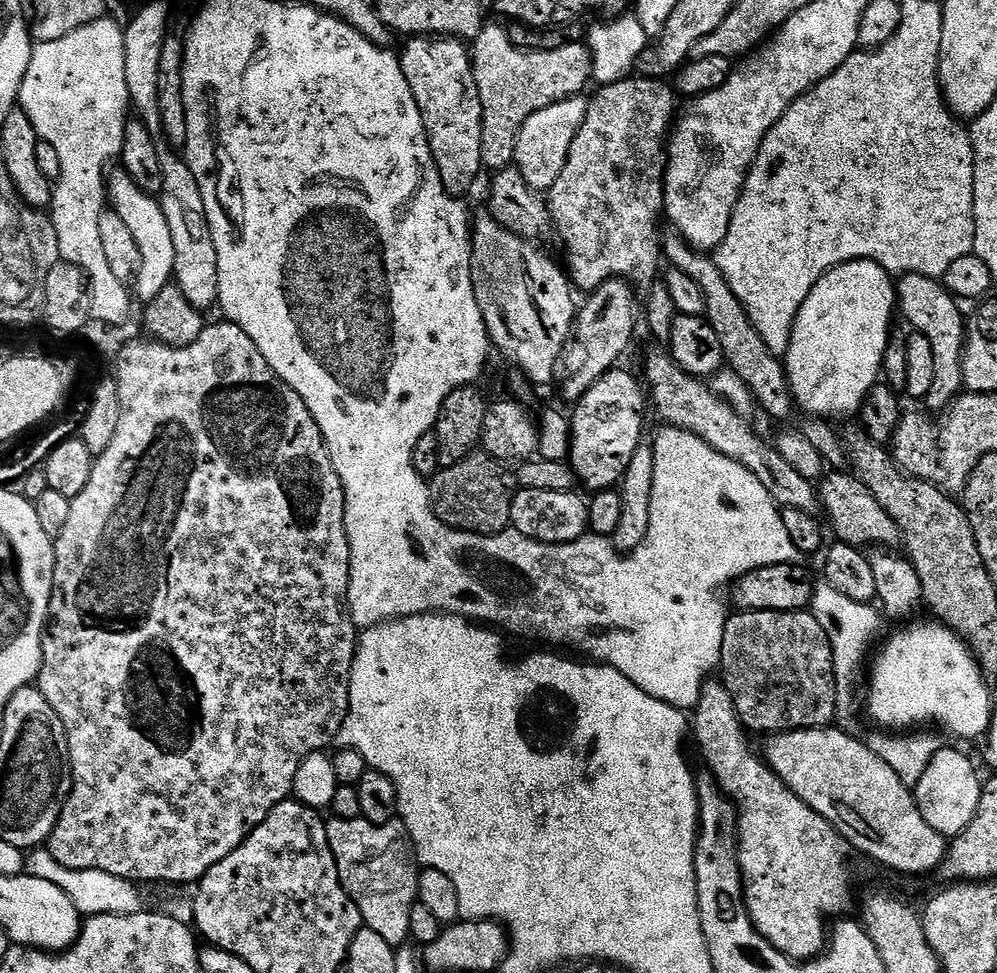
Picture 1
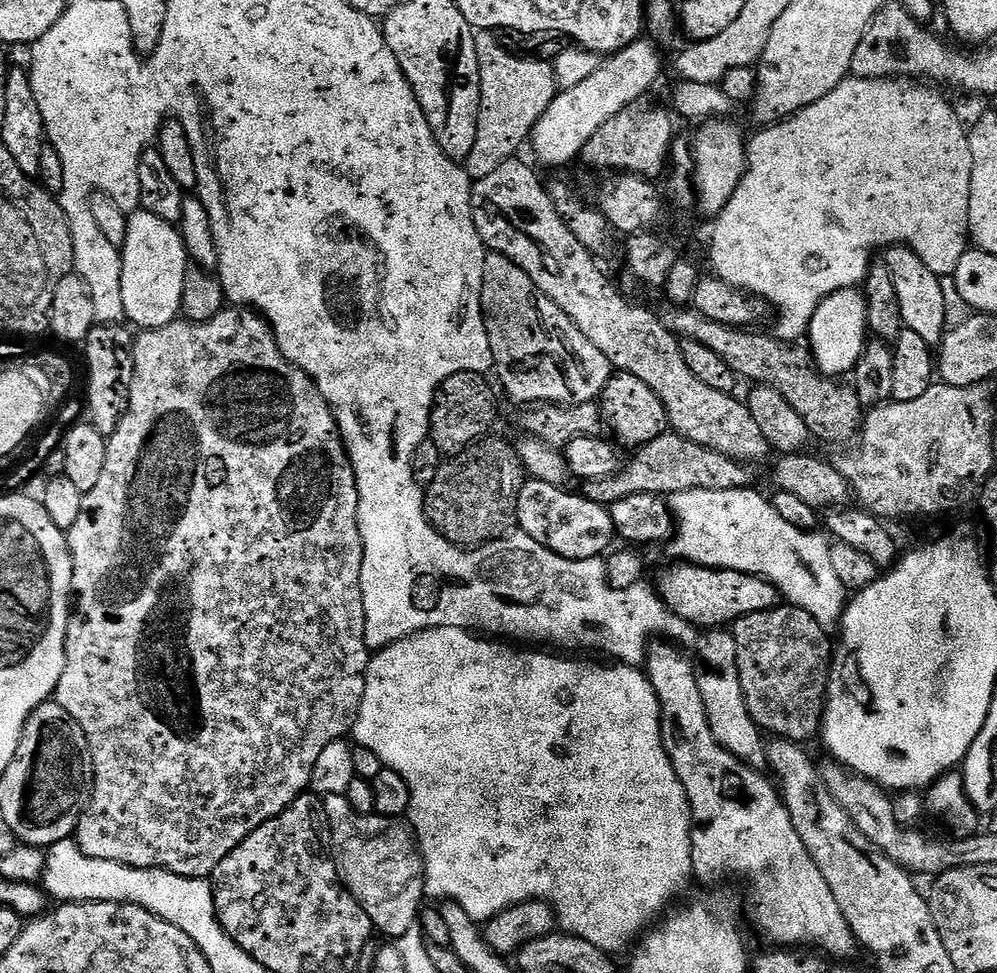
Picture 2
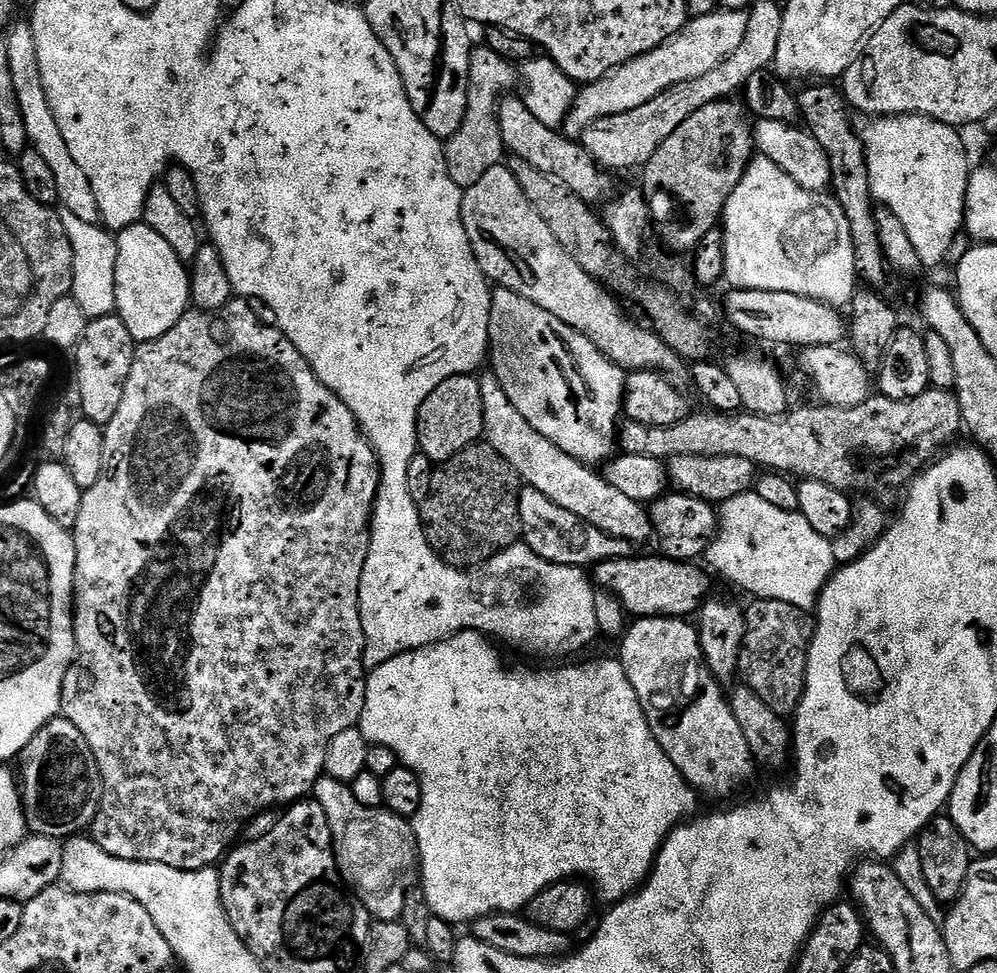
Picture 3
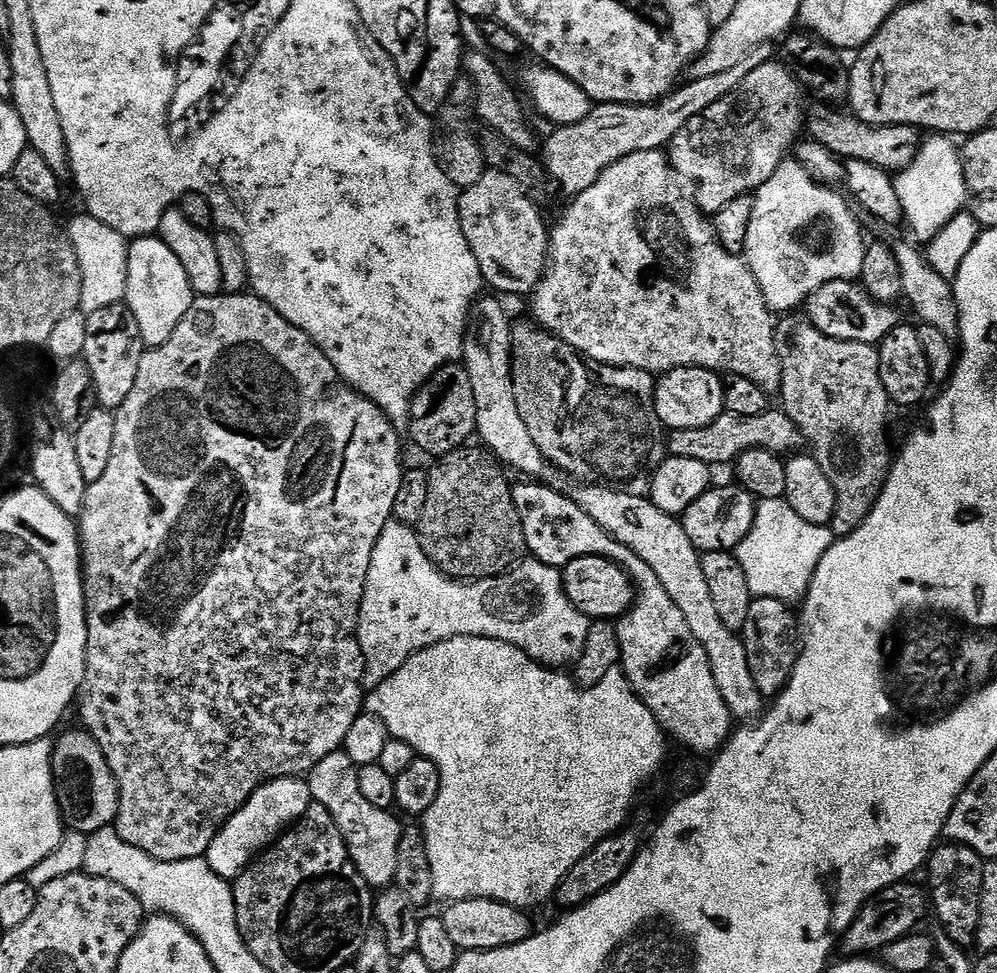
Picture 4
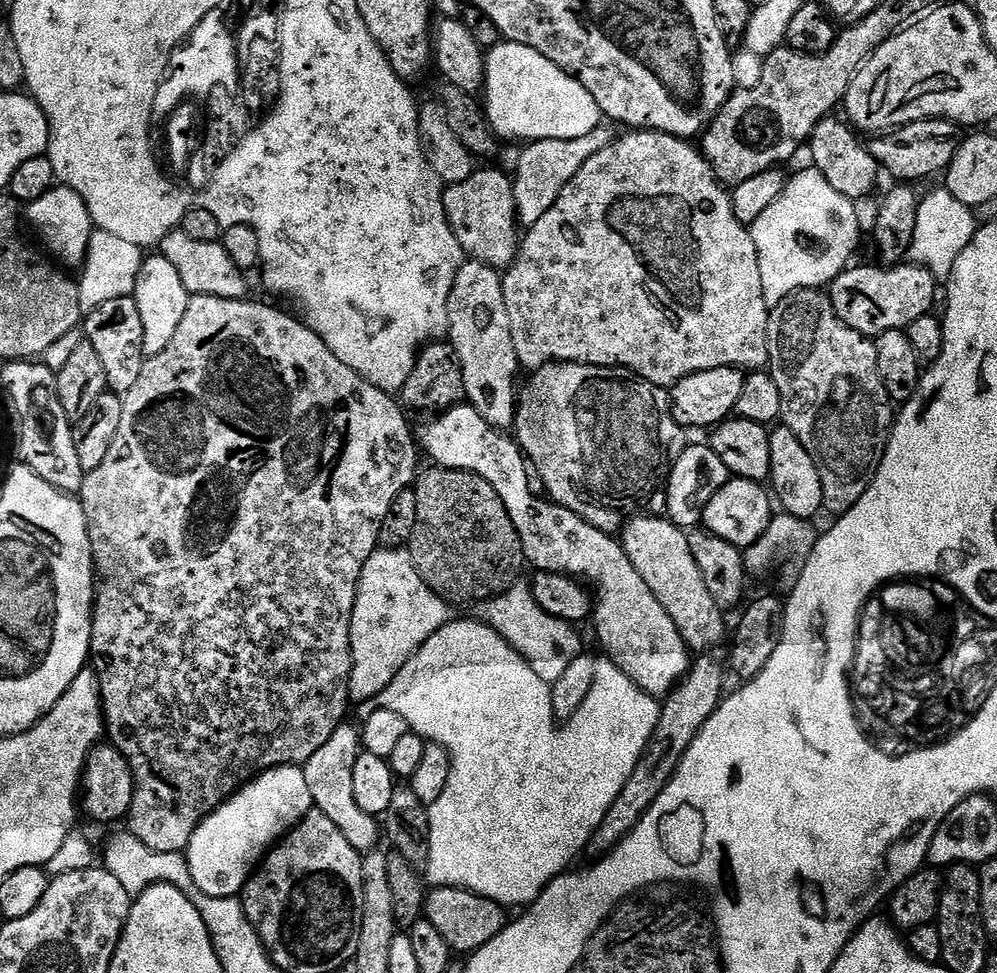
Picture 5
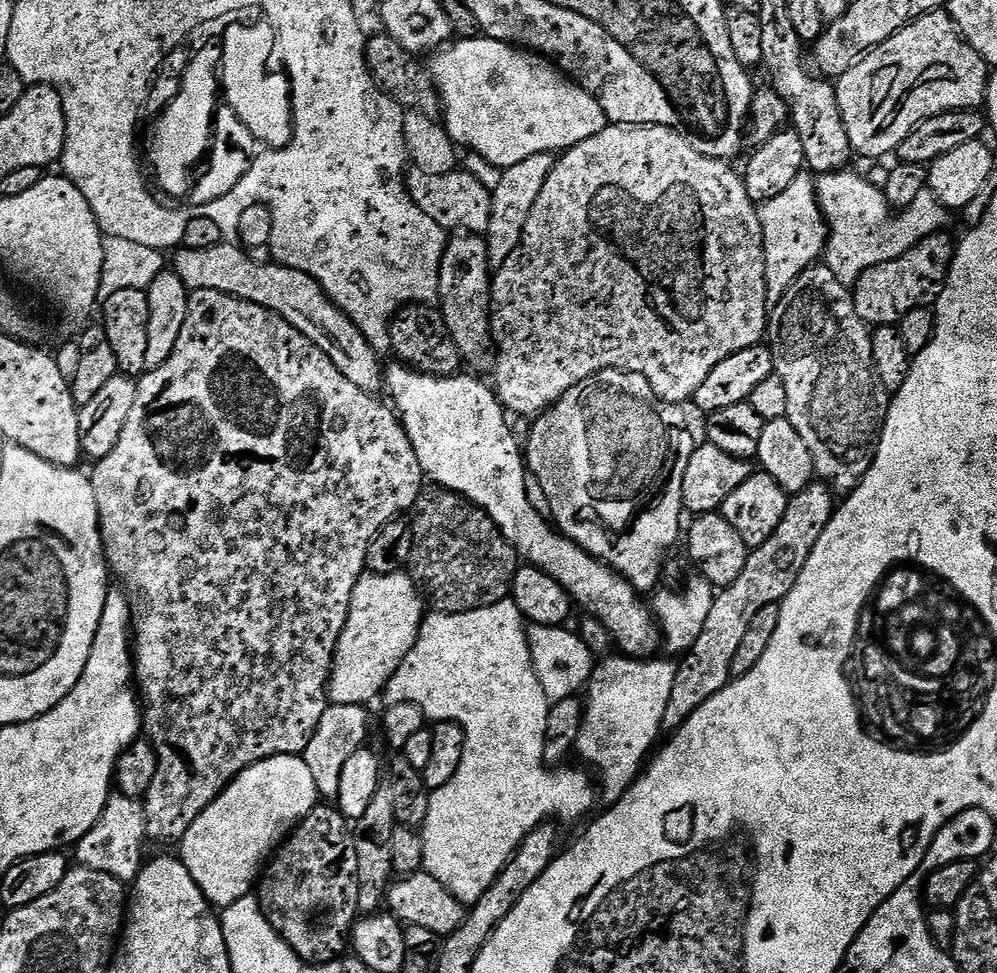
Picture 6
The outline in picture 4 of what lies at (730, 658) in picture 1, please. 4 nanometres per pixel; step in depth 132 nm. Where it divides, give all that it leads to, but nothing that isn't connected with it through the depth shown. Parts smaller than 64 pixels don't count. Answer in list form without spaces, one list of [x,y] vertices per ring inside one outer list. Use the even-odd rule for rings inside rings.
[[[757,596],[750,602],[750,614],[742,629],[742,639],[746,646],[746,662],[750,662],[750,674],[754,674],[754,683],[765,698],[780,695],[780,689],[788,684],[792,676],[792,667],[796,665],[798,655],[798,616],[791,612],[783,600]]]

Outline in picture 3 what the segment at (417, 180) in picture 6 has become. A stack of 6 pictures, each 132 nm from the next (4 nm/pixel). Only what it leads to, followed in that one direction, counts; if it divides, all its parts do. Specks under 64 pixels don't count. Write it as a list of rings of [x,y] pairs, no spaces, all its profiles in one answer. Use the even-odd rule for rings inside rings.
[[[498,163],[474,186],[463,189],[462,218],[466,234],[476,251],[480,269],[493,285],[509,288],[522,298],[530,298],[554,320],[561,319],[580,332],[609,359],[625,370],[655,370],[673,374],[682,367],[676,351],[660,339],[651,327],[635,324],[624,308],[554,238],[542,214],[526,198],[518,178],[503,163]]]

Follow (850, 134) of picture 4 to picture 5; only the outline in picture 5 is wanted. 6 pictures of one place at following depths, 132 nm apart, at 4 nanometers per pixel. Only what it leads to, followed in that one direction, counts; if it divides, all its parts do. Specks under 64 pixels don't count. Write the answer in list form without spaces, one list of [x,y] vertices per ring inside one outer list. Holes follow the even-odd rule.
[[[912,120],[909,124],[902,124],[899,128],[891,129],[875,138],[867,141],[868,152],[877,160],[879,167],[889,172],[896,182],[916,182],[912,180],[924,180],[927,176],[936,176],[945,171],[948,163],[954,158],[954,154],[960,148],[964,139],[961,127],[952,120]]]

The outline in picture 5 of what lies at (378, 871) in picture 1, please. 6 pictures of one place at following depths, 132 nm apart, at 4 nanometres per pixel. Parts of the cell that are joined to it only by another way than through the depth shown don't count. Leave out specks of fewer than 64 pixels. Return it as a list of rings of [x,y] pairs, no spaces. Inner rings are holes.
[[[345,722],[338,730],[334,730],[334,734],[330,734],[330,742],[326,742],[326,746],[322,746],[322,750],[318,750],[318,754],[314,754],[314,758],[303,765],[303,769],[306,786],[310,786],[313,805],[319,812],[326,814],[326,818],[330,818],[330,822],[334,822],[334,826],[338,826],[342,834],[346,834],[346,842],[350,842],[354,850],[368,854],[373,851],[371,848],[379,842],[380,836],[382,840],[382,828],[379,823],[376,825],[377,817],[364,813],[354,798],[352,771],[361,753],[360,728],[351,722]]]

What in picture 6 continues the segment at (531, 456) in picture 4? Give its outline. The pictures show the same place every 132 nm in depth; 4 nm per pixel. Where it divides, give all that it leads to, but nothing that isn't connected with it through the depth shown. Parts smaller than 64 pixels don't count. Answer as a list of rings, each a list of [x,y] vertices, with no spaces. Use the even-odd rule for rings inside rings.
[[[456,234],[444,247],[438,307],[444,315],[448,334],[465,361],[480,360],[490,352],[490,293],[494,272],[491,267],[488,269],[488,263],[488,242],[483,235]]]

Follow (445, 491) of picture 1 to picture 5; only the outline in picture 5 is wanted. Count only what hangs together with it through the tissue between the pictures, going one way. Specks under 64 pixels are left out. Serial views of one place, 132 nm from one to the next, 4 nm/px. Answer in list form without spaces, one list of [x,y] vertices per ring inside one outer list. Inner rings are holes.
[[[432,466],[429,469],[429,472],[421,471],[414,484],[416,501],[418,502],[418,518],[414,522],[414,534],[407,542],[407,551],[411,552],[414,566],[420,577],[426,582],[426,586],[430,586],[430,590],[434,590],[434,594],[441,596],[448,605],[473,604],[473,606],[479,606],[484,601],[493,600],[498,594],[510,590],[521,579],[520,571],[526,568],[526,561],[520,535],[502,502],[502,498],[498,498],[498,490],[494,490],[494,486],[490,486],[490,482],[486,482],[486,478],[482,478],[475,470],[463,472],[457,468],[441,468],[439,466]]]

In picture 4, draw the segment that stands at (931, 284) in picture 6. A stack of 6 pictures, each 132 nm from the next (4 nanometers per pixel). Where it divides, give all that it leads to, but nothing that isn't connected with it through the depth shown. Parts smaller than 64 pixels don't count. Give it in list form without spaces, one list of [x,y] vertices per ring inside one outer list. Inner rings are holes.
[[[835,280],[826,282],[806,301],[808,321],[822,334],[830,338],[838,338],[842,342],[858,342],[859,344],[879,345],[881,340],[902,323],[899,307],[883,304],[874,298],[856,280]]]

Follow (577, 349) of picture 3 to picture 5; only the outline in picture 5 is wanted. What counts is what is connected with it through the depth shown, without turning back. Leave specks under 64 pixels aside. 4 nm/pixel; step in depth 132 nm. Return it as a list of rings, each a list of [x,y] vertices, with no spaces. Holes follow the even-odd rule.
[[[557,362],[537,368],[529,376],[532,377],[525,384],[522,384],[518,392],[514,439],[520,445],[521,453],[529,461],[532,459],[536,463],[536,472],[540,475],[540,480],[544,483],[545,490],[549,492],[545,493],[550,497],[553,504],[558,504],[560,507],[578,514],[583,520],[589,520],[596,528],[604,528],[611,522],[612,515],[615,512],[622,511],[623,508],[629,508],[629,513],[632,514],[639,513],[641,511],[640,503],[643,500],[650,499],[659,488],[661,491],[667,485],[668,475],[672,472],[674,462],[684,453],[686,447],[684,436],[686,436],[686,432],[685,429],[677,424],[671,411],[666,409],[665,399],[663,402],[659,398],[659,396],[662,396],[662,390],[659,387],[650,383],[648,380],[640,378],[634,372],[618,368],[599,368],[593,364],[566,364]]]

